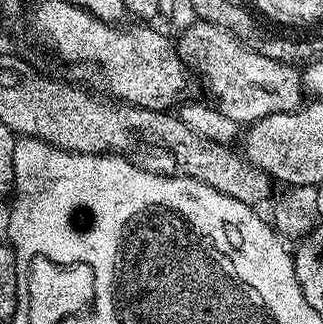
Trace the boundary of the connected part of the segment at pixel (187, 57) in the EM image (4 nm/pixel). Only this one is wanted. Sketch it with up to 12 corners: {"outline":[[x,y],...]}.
{"outline":[[221,26],[185,28],[180,59],[217,110],[251,124],[300,109],[301,71]]}

